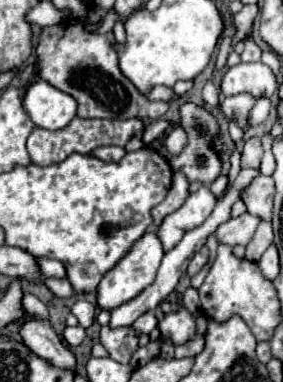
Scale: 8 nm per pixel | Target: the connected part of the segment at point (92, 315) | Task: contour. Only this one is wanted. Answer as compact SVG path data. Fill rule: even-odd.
M78 300L74 306L72 306L72 314L78 318L80 326L82 328L90 328L92 322L96 320L96 306L86 302L86 300Z

